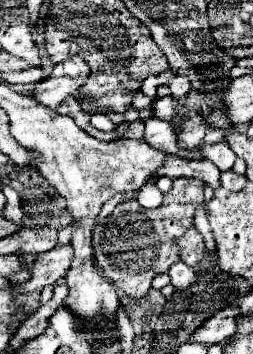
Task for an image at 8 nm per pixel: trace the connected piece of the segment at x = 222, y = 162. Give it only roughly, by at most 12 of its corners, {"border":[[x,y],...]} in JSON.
{"border":[[228,142],[206,144],[202,156],[218,166],[220,172],[230,170],[236,154]]}

